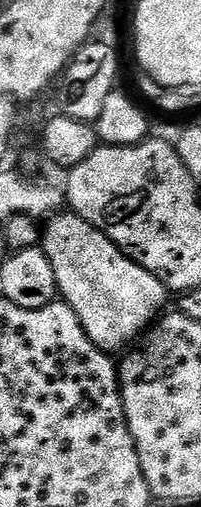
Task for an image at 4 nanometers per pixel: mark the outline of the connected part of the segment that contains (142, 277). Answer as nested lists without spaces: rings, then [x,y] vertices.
[[[74,213],[63,214],[52,214],[41,231],[41,246],[53,265],[58,294],[77,313],[85,333],[101,350],[122,352],[123,343],[138,340],[160,318],[169,292],[160,279],[133,262],[89,221]]]

